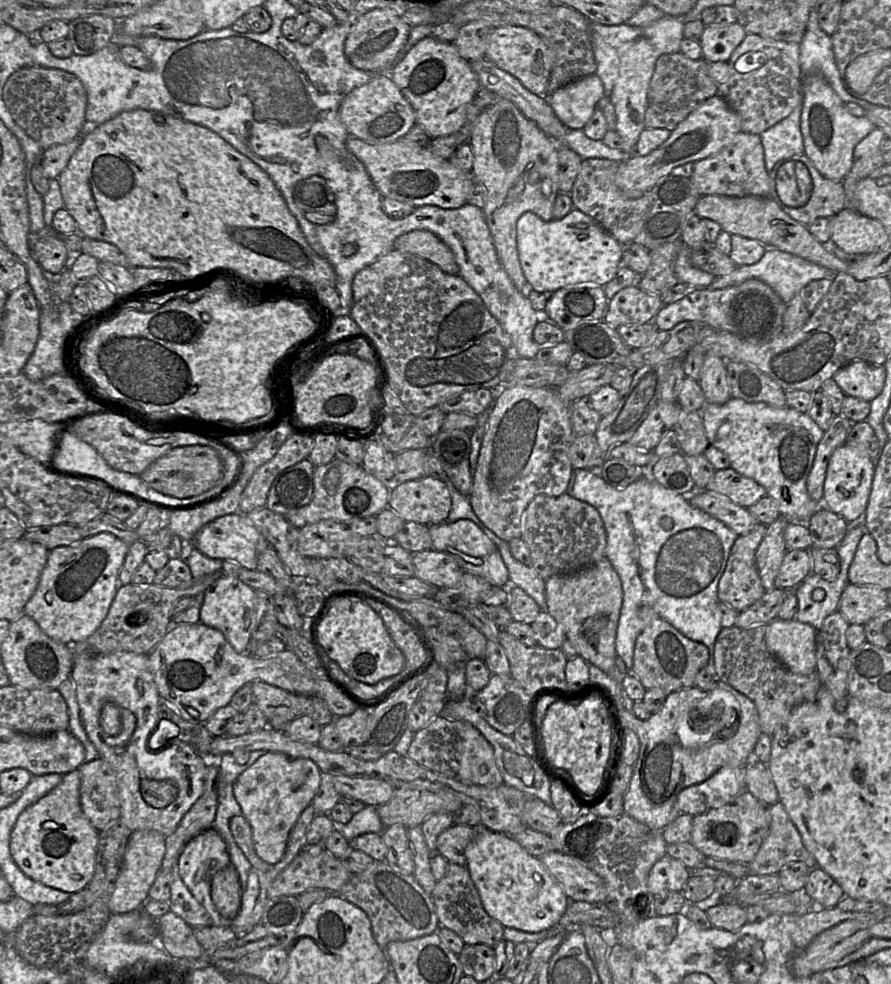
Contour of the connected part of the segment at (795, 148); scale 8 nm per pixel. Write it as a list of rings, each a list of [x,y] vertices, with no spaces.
[[[798,105],[789,116],[759,134],[767,171],[783,158],[804,155],[800,129],[801,110],[801,105]]]

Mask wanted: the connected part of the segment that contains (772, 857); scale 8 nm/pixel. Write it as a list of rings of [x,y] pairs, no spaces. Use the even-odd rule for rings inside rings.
[[[782,803],[768,808],[770,826],[765,839],[749,864],[750,873],[774,875],[788,863],[802,861],[809,868],[817,866],[815,857],[805,848],[801,835]]]

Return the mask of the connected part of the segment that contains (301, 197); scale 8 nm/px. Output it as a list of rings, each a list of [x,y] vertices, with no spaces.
[[[320,176],[300,180],[294,186],[294,202],[305,212],[319,212],[335,216],[335,197],[328,183]]]

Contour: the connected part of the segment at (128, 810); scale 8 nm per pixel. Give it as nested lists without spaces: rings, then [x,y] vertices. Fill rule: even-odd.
[[[119,652],[103,656],[77,656],[71,669],[83,728],[100,757],[113,770],[120,800],[120,819],[132,831],[153,830],[164,837],[171,835],[183,816],[200,798],[204,790],[207,766],[204,757],[190,744],[177,740],[164,743],[160,750],[150,750],[148,740],[159,722],[160,697],[150,673],[148,654]],[[106,702],[115,703],[121,713],[121,731],[117,736],[104,733],[99,723],[100,711]]]

